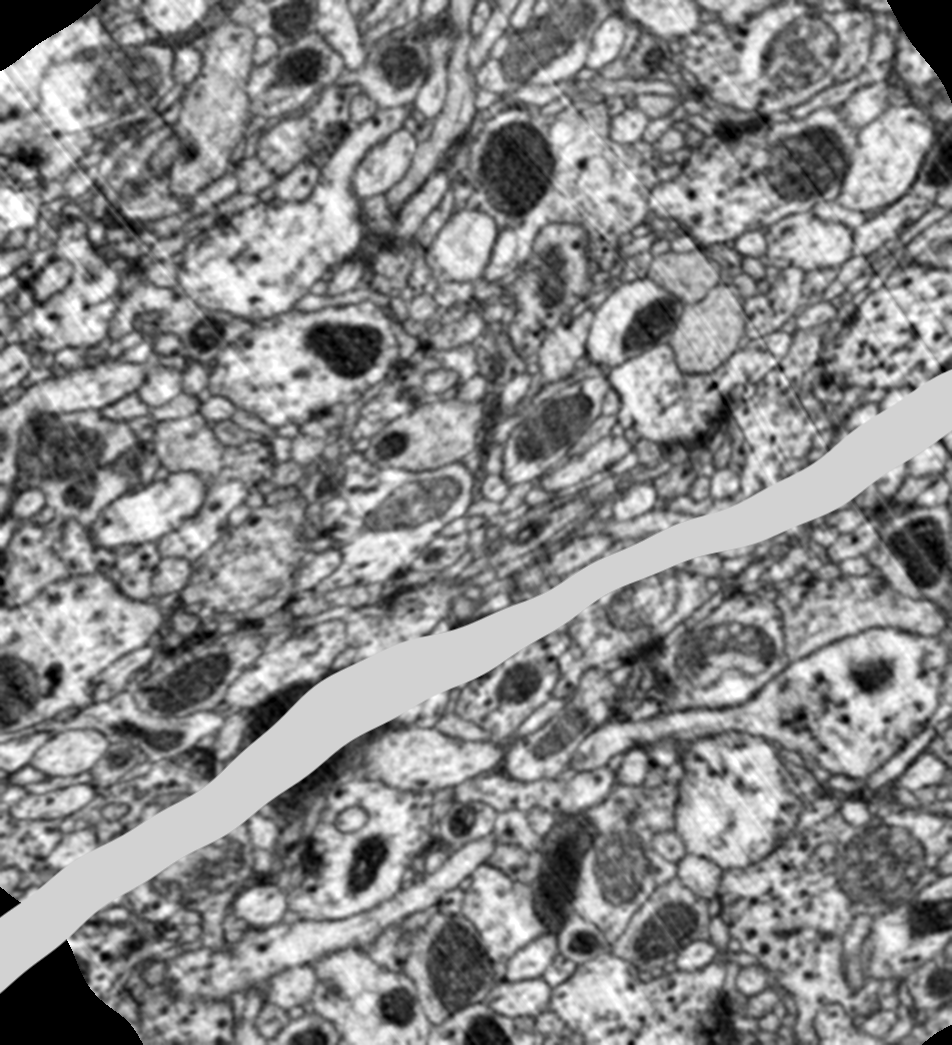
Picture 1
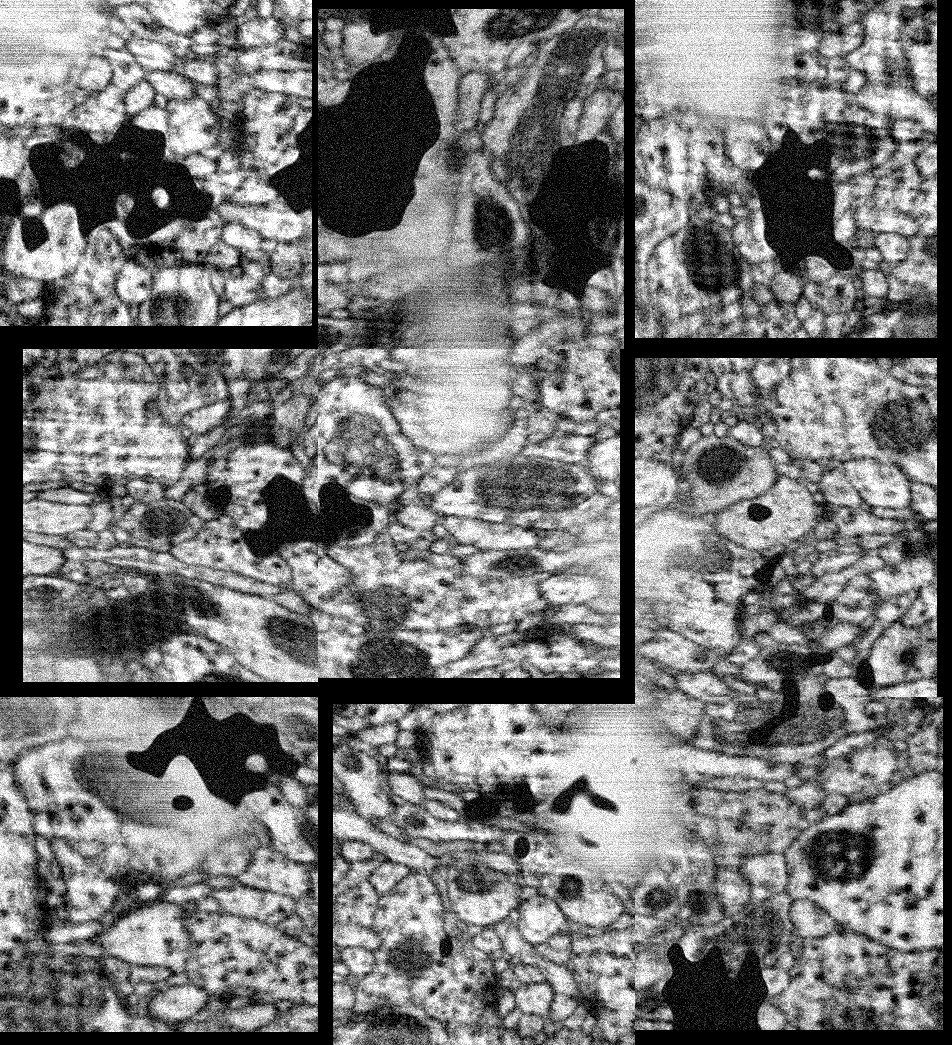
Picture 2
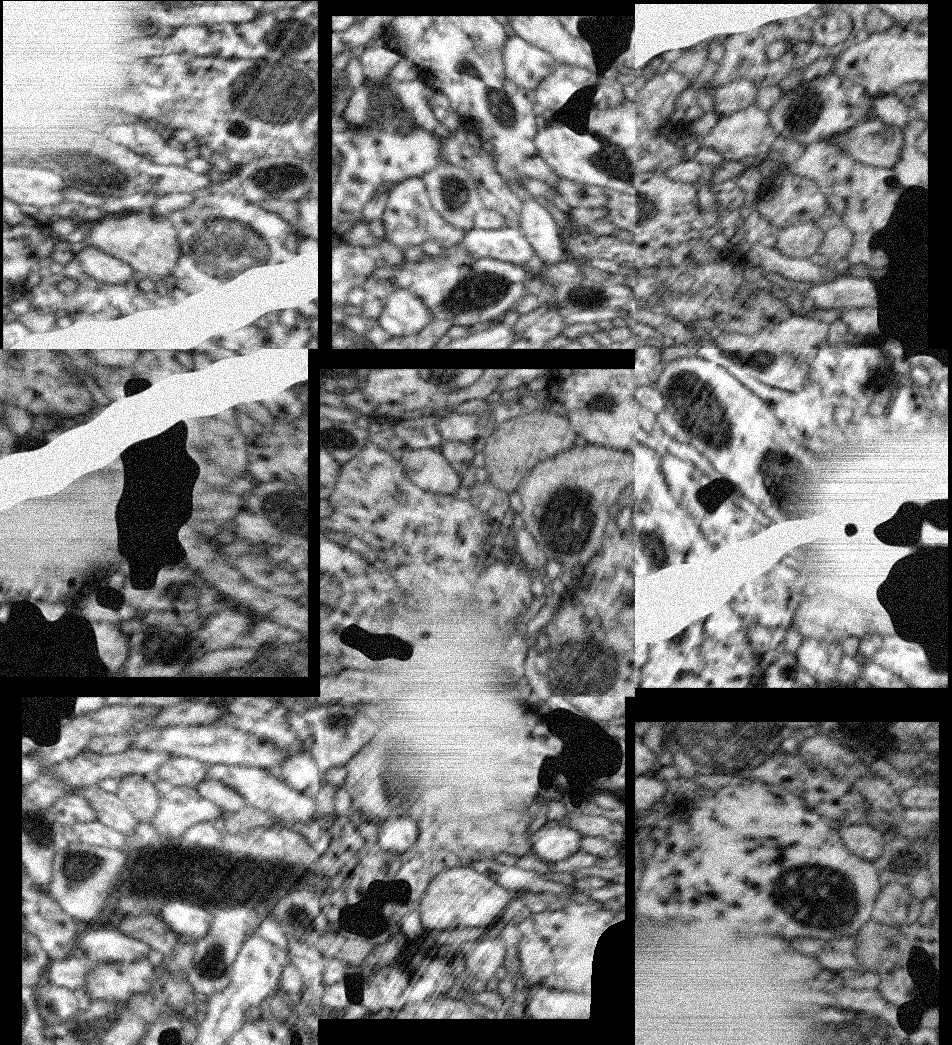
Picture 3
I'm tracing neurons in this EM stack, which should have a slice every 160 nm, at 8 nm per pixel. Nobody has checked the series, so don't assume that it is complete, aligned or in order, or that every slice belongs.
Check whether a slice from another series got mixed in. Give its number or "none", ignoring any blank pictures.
none

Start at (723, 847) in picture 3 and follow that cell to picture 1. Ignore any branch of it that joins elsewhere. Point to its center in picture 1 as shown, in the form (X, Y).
(737, 803)

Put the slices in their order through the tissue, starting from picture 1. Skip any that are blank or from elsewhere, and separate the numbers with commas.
1, 2, 3

